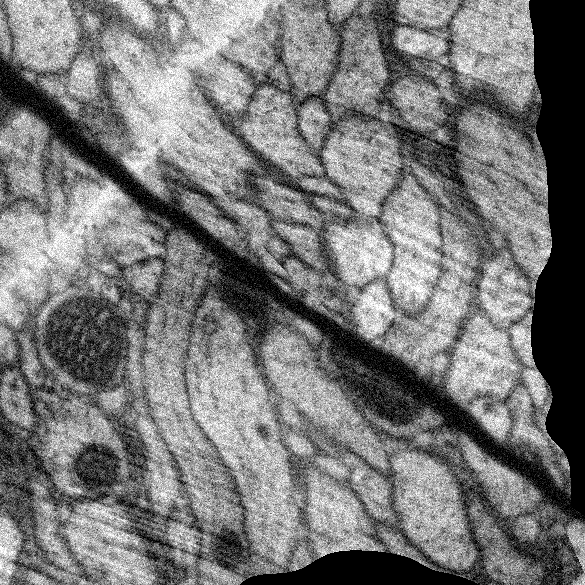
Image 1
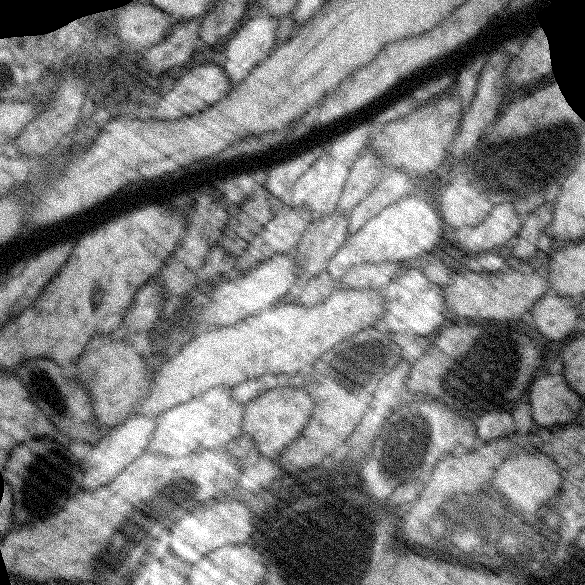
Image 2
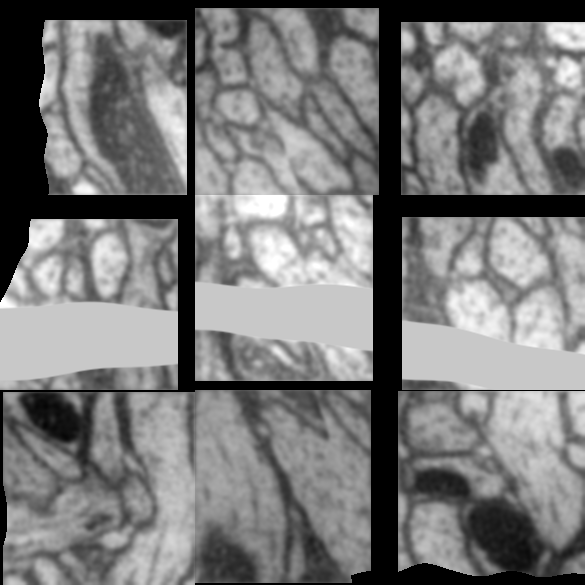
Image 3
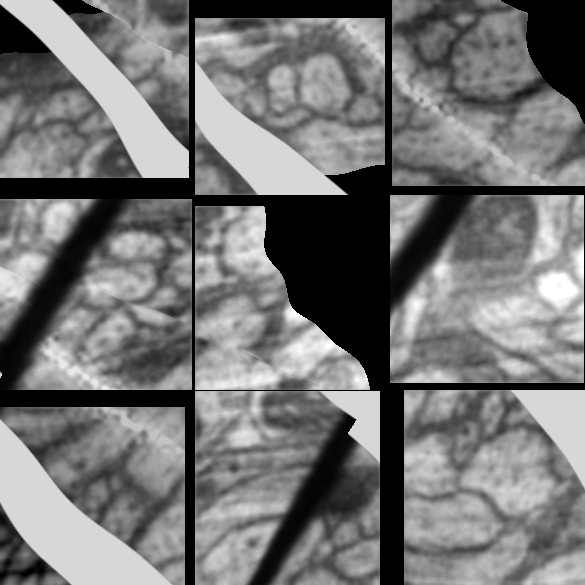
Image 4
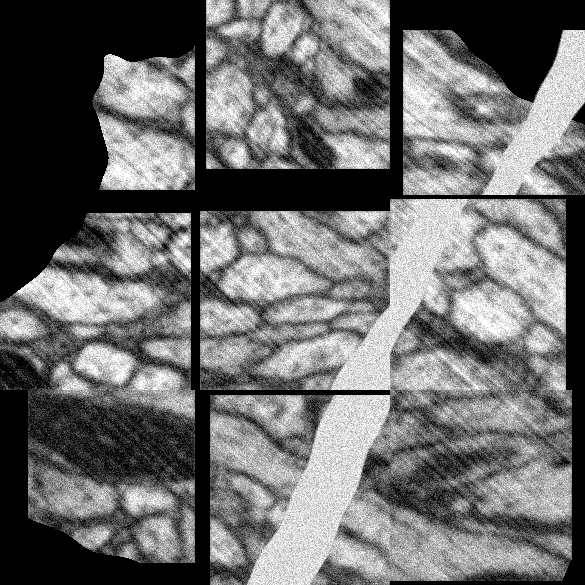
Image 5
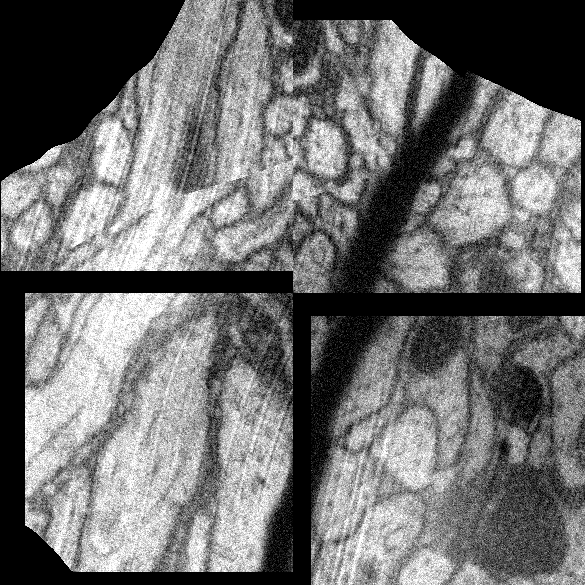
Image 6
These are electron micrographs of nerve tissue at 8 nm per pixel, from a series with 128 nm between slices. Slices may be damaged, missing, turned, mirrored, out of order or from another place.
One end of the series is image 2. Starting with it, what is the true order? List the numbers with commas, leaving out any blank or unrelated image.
2, 6, 3, 5, 4, 1

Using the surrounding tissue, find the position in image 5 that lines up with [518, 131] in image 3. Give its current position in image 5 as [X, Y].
[329, 124]

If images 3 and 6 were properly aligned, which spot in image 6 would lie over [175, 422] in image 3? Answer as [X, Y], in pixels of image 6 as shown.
[129, 329]

